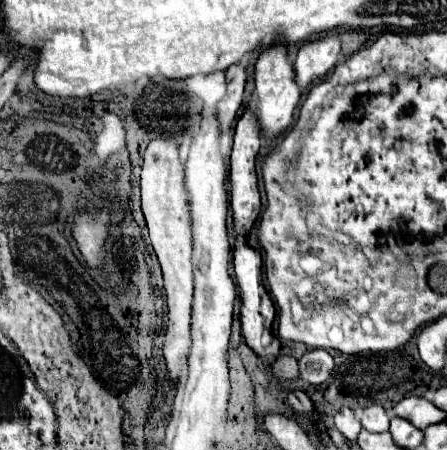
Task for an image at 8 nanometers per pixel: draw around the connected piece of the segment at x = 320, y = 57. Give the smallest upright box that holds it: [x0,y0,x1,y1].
[294,34,340,90]

